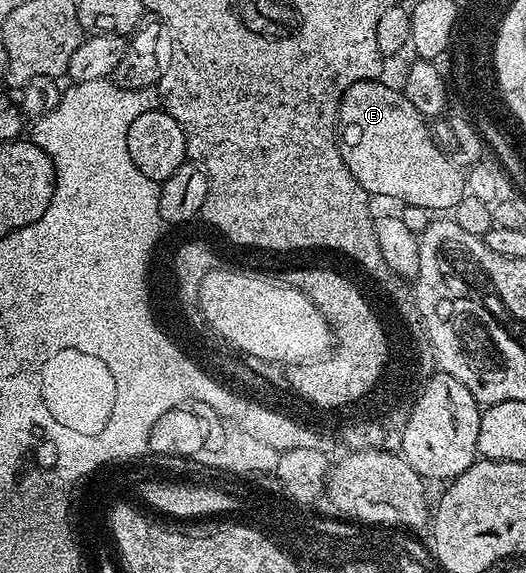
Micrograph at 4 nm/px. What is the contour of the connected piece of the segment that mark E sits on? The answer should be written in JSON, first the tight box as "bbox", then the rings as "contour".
{"bbox":[338,80,467,211],"contour":[[[385,80],[361,81],[352,83],[344,91],[338,108],[338,150],[356,183],[364,191],[378,197],[391,197],[394,201],[403,201],[414,209],[446,209],[453,211],[460,199],[467,197],[467,178],[463,170],[454,166],[433,141],[431,126],[427,118],[420,116],[416,107],[406,98],[405,92],[385,85]]]}

